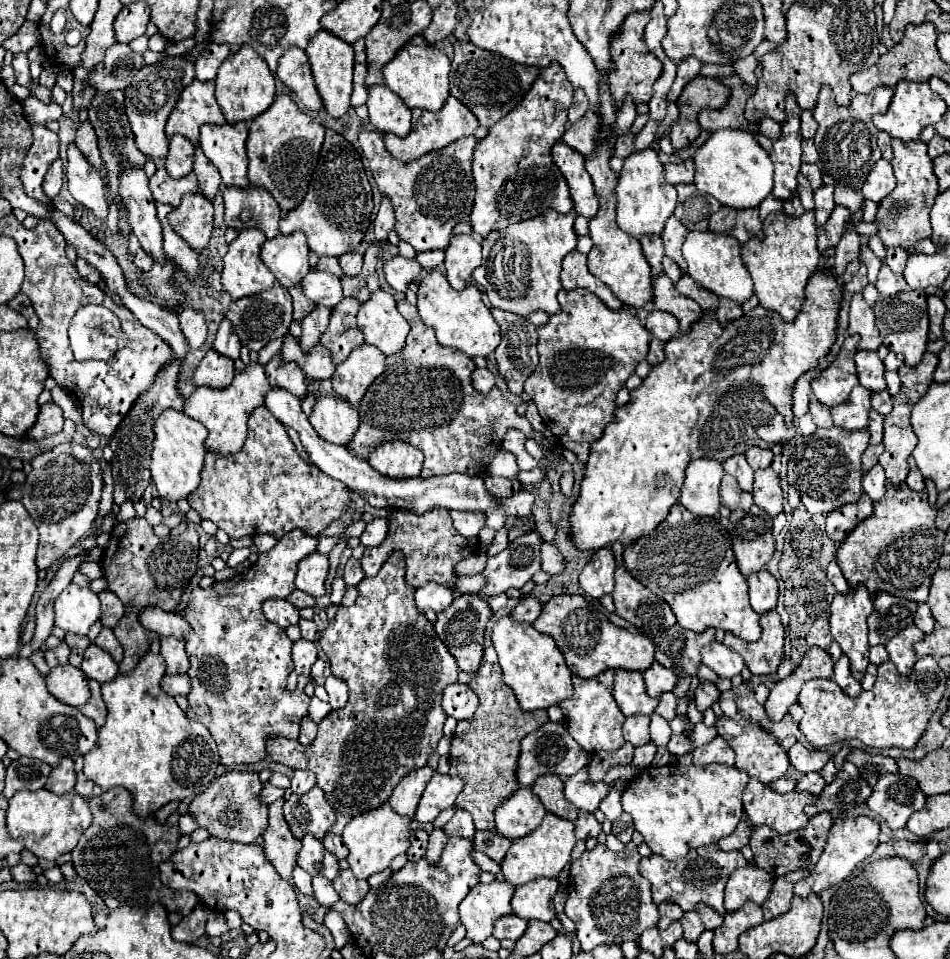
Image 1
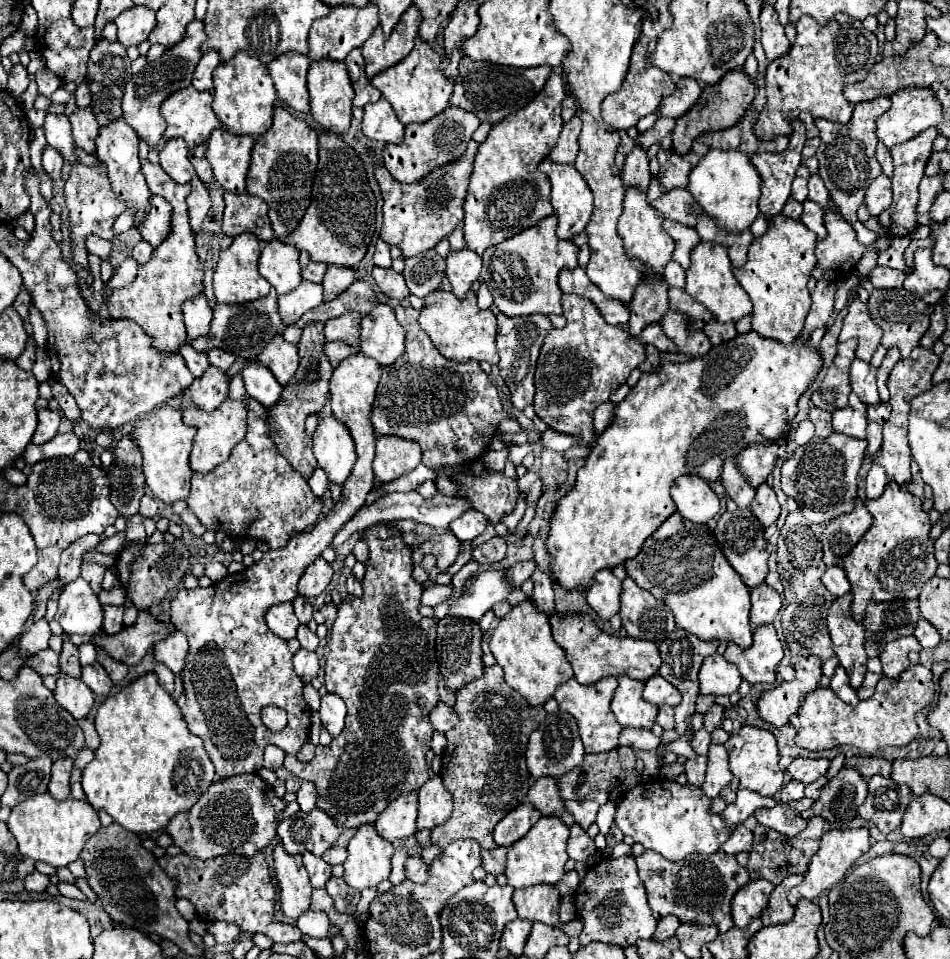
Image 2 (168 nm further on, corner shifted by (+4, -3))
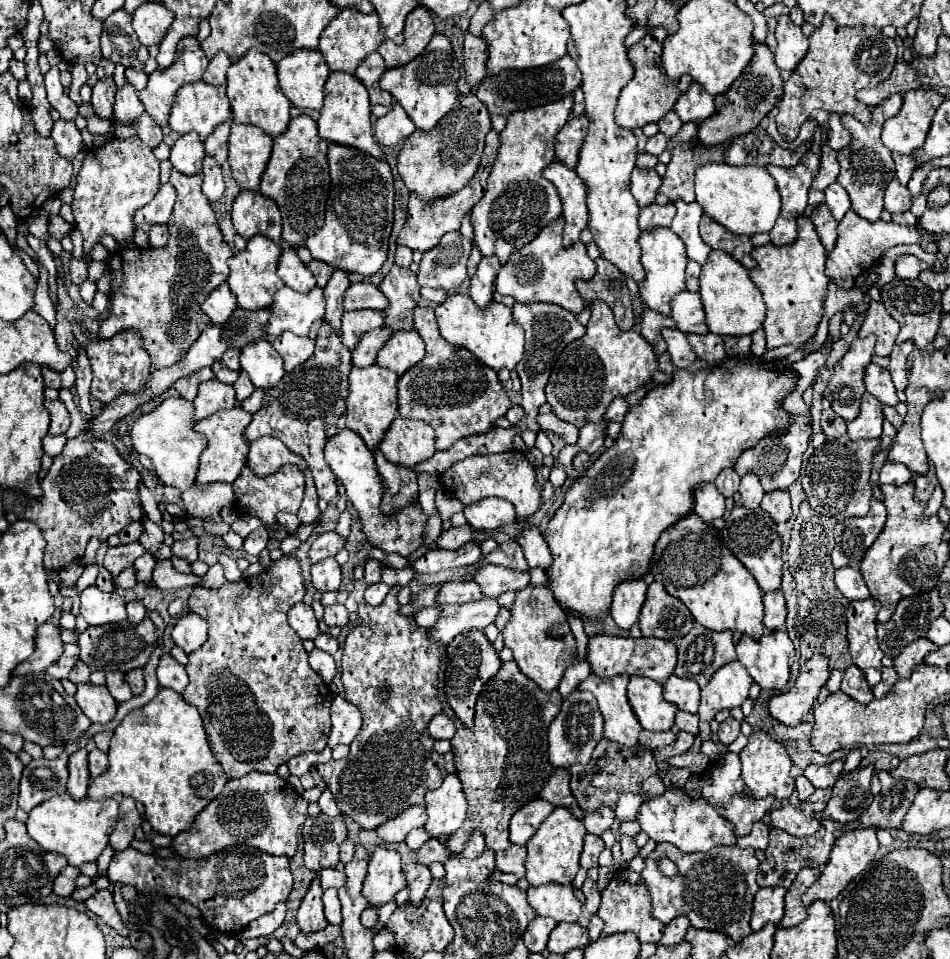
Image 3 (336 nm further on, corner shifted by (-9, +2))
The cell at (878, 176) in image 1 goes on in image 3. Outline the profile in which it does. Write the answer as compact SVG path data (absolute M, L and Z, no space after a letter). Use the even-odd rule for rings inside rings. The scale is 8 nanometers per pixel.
M893 177L893 181L887 185L885 189L885 209L889 213L905 213L911 207L911 195L907 191L907 187L903 187L897 177Z

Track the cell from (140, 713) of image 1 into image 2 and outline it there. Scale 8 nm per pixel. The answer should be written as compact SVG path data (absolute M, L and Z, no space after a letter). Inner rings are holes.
M148 672L120 692L108 696L96 712L94 726L100 736L100 748L94 752L94 760L82 772L86 800L96 810L108 810L108 814L130 832L152 834L164 830L172 816L194 806L194 802L214 782L214 766L208 752L204 750L200 738L188 730L178 704L158 684L154 672Z

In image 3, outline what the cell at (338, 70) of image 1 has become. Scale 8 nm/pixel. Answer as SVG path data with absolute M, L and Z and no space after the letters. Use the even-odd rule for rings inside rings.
M331 71L329 79L325 83L325 105L323 105L321 117L317 121L319 135L325 141L351 145L351 147L357 147L357 149L361 149L377 159L385 159L379 145L373 143L373 130L369 115L371 115L369 95L367 95L367 89L361 85L361 81L357 81L357 77L351 73Z

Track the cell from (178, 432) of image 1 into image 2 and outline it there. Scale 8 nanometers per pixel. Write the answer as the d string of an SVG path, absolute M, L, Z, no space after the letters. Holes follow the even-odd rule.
M162 406L158 412L152 412L148 416L142 416L140 420L136 420L130 434L142 454L142 472L144 472L146 484L154 492L154 496L158 496L166 504L186 500L188 490L190 490L190 478L192 478L192 470L188 466L188 456L192 450L192 440L194 440L196 428L186 426L182 422L182 410Z

